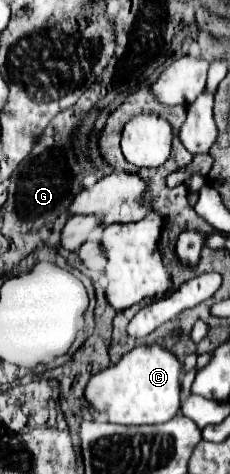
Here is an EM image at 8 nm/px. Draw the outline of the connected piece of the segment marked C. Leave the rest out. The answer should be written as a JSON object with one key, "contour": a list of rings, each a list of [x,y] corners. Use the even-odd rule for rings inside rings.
{"contour":[[[156,344],[134,346],[116,364],[90,378],[84,398],[92,410],[104,412],[112,424],[162,424],[172,420],[180,408],[180,374],[182,360],[178,360],[170,350]]]}

